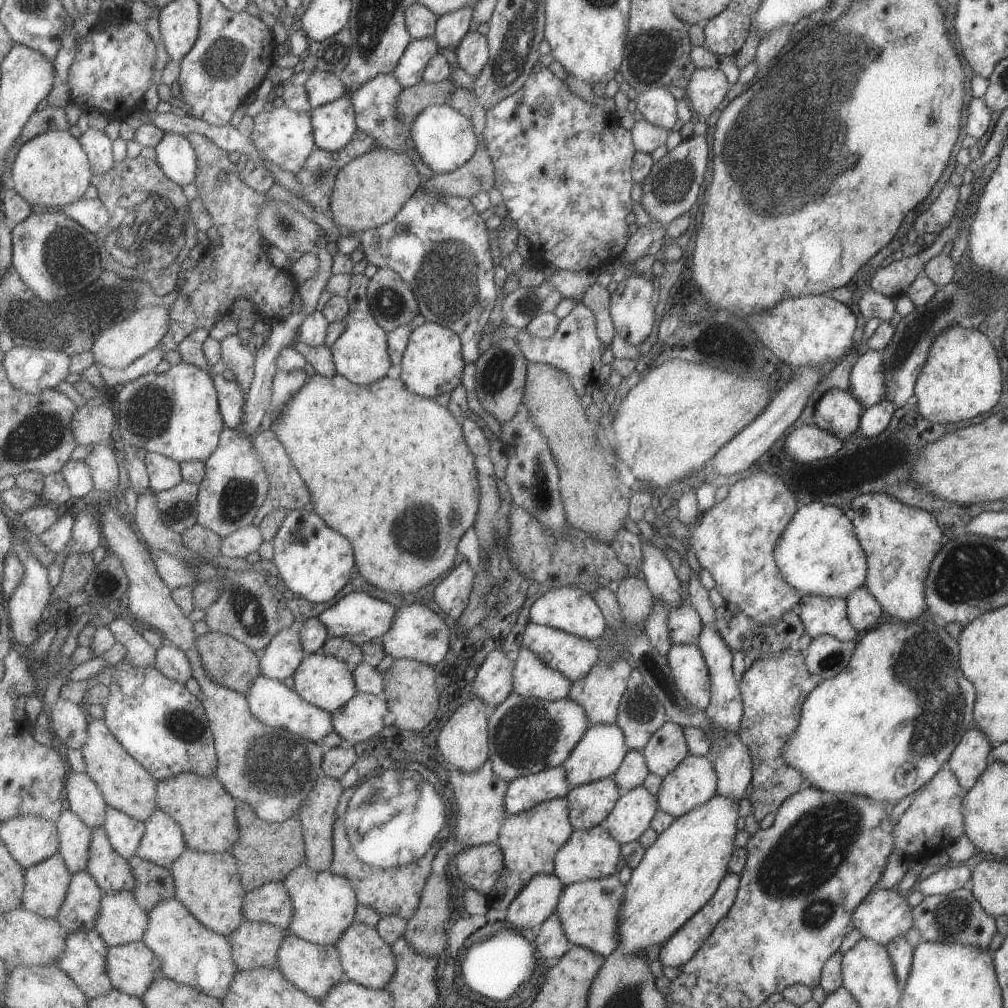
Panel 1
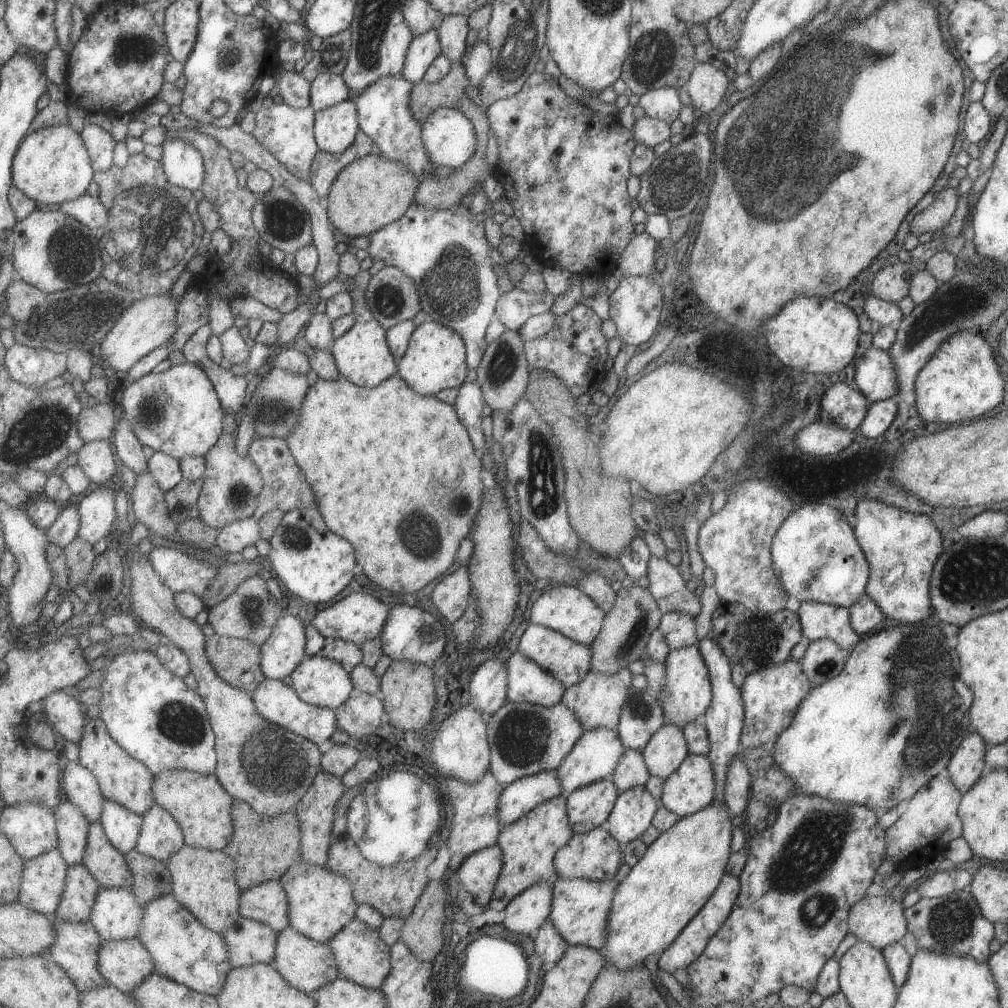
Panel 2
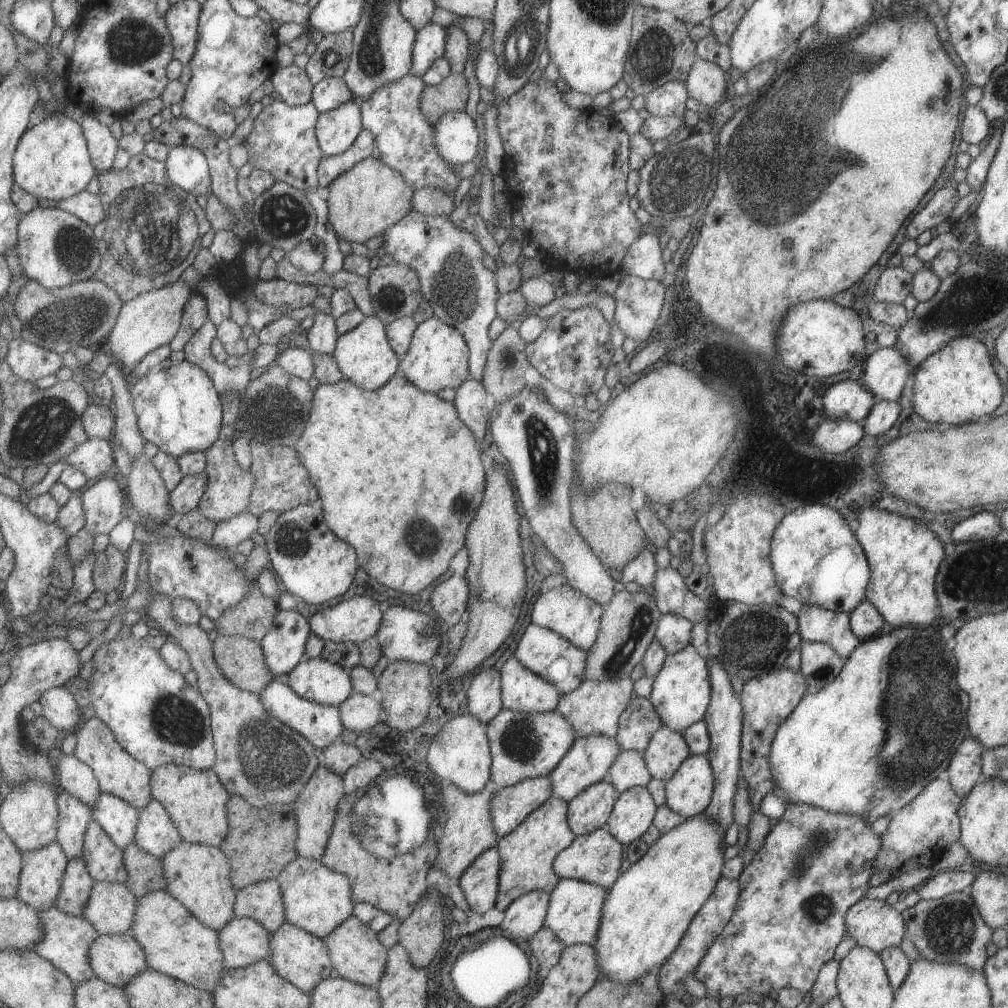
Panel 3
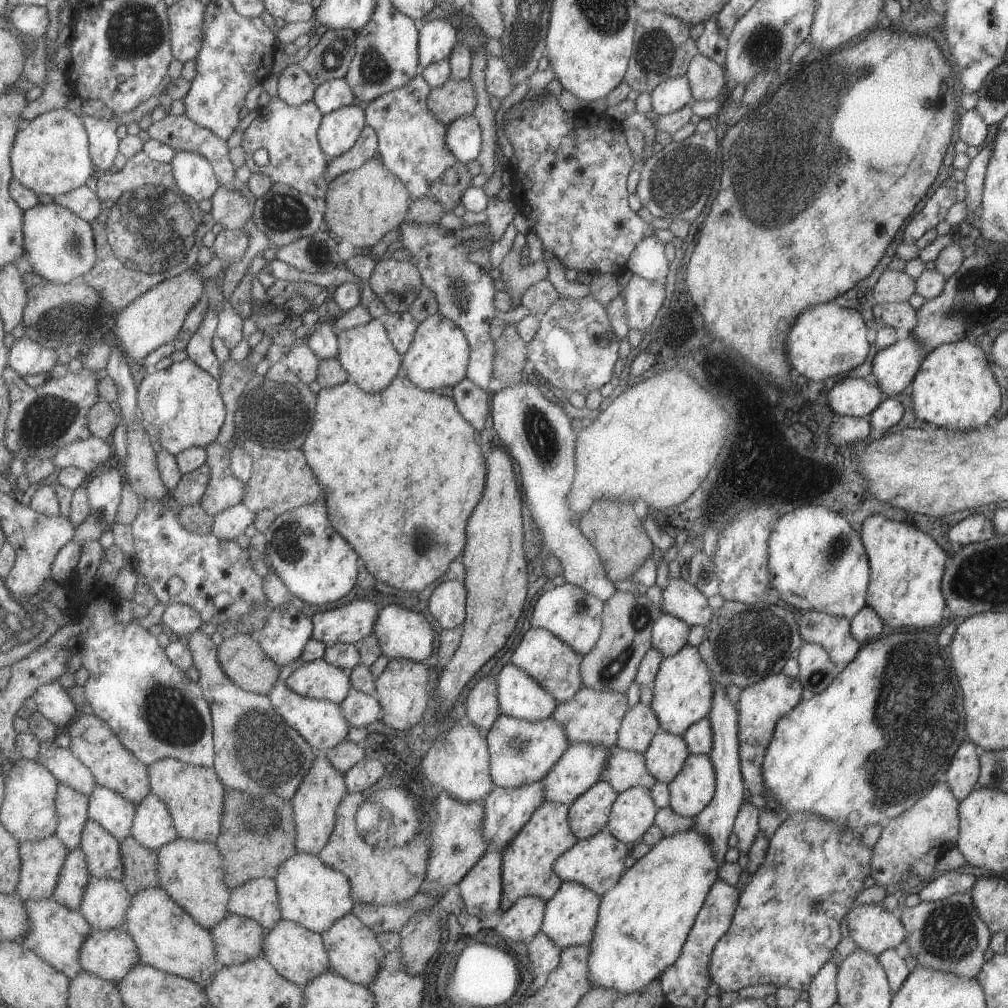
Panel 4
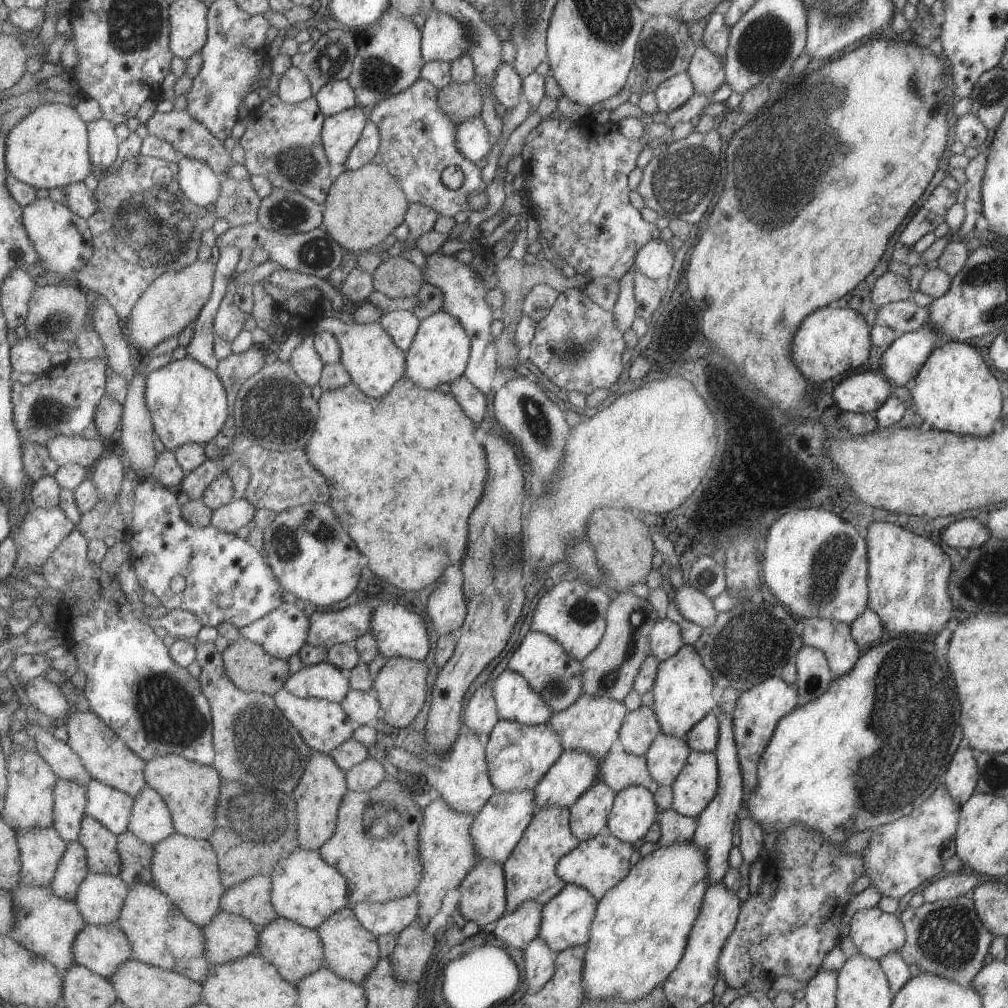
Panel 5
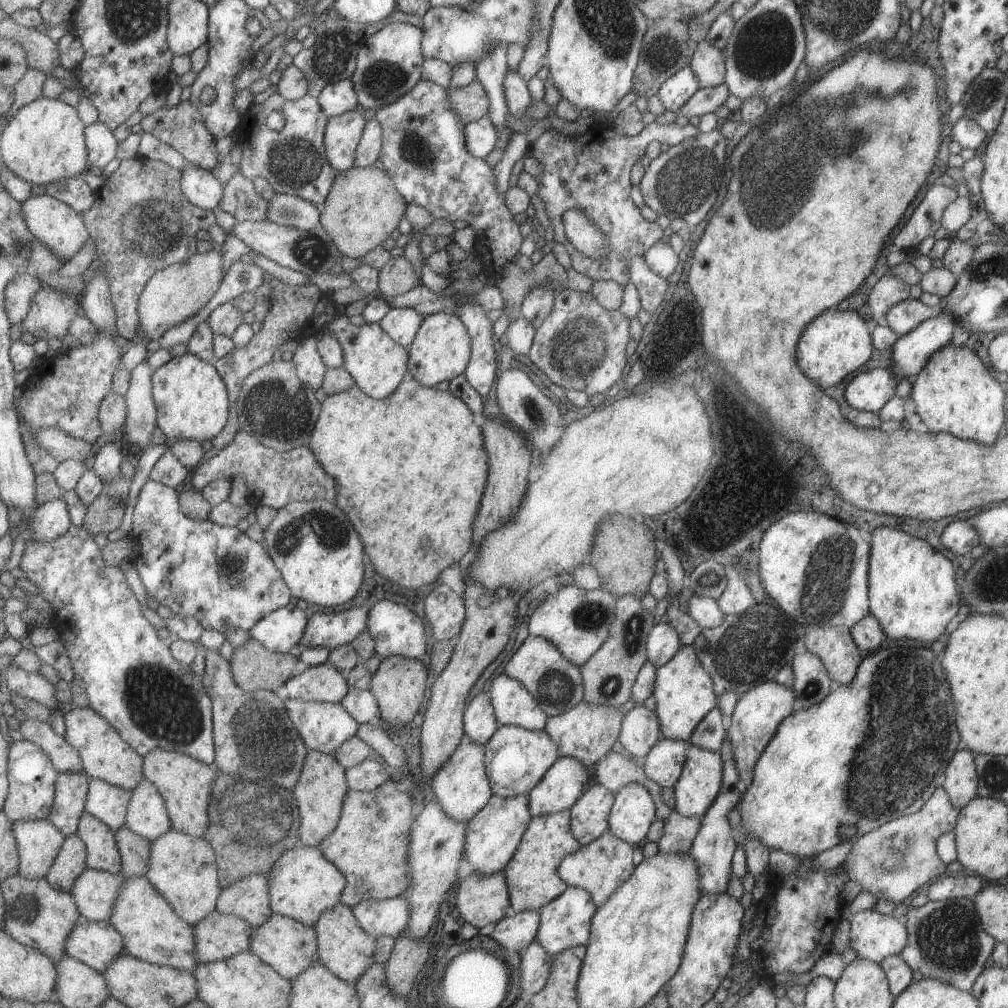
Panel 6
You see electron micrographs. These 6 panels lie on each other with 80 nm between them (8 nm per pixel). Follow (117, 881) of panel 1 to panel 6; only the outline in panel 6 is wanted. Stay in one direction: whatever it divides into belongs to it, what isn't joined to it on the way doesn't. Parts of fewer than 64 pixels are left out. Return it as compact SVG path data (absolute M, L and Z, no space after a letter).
M87 811L80 820L78 835L88 845L88 868L113 874L122 872L122 854L116 832Z

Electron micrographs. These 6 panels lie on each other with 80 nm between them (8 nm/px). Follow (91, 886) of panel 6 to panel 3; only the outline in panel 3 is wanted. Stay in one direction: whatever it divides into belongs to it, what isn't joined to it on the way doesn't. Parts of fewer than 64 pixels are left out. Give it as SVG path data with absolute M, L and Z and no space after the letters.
M96 881L96 887L92 890L88 907L84 910L84 916L95 925L101 935L132 933L131 929L136 924L138 902L136 893L126 884Z

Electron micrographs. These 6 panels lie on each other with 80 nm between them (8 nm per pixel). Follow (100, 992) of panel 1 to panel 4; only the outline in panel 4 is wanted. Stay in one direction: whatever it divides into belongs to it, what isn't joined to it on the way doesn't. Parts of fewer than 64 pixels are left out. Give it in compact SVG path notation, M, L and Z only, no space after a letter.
M53 899L25 901L32 920L32 930L24 939L17 942L37 953L37 956L49 961L57 970L74 979L84 971L81 955L85 941L92 935L92 924L81 911L74 911Z

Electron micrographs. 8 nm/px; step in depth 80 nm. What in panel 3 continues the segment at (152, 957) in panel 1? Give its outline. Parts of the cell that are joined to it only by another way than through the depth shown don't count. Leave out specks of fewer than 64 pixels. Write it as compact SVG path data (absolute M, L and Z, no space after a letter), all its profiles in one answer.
M129 932L100 935L91 947L90 960L99 978L124 989L136 976L150 968L145 949L136 937Z

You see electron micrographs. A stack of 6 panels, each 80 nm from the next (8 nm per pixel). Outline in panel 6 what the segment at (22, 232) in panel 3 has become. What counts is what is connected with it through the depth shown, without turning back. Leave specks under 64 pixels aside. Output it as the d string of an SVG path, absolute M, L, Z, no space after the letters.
M47 193L29 197L29 200L23 203L23 208L29 230L48 249L55 252L61 261L71 260L92 238L88 226L85 224L84 216L77 212L76 208Z

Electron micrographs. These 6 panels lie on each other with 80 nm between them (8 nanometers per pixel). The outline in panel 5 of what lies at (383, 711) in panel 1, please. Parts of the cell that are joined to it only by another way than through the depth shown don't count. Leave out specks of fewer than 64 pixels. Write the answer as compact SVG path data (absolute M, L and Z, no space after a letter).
M353 688L343 700L342 707L357 725L369 724L371 720L375 720L382 708L374 691L358 691Z

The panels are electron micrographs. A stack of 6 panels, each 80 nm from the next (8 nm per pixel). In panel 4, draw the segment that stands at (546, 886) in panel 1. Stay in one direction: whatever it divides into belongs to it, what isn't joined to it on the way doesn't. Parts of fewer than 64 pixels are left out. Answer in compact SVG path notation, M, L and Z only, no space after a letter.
M524 896L516 900L507 911L501 914L498 925L494 930L506 940L507 944L512 942L523 942L525 945L540 931L544 915L545 901L536 896Z

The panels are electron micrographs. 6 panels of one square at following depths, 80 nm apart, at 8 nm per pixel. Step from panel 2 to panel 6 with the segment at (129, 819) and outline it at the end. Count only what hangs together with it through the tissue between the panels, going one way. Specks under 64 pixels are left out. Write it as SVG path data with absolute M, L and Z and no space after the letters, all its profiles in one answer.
M95 777L88 779L90 789L86 811L108 824L115 832L125 827L133 793Z

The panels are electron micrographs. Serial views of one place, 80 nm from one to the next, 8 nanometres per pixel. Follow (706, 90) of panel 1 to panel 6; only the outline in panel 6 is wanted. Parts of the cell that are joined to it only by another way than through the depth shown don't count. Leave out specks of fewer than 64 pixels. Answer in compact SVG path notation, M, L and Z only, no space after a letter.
M707 41L696 43L689 63L700 87L714 87L724 82L724 55Z

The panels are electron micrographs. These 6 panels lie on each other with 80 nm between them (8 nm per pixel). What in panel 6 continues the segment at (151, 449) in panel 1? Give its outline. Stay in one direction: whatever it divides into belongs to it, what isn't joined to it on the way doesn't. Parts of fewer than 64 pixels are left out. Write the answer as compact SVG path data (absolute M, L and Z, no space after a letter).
M186 352L156 369L152 379L158 428L167 441L212 441L227 426L231 404L228 385L214 364Z

